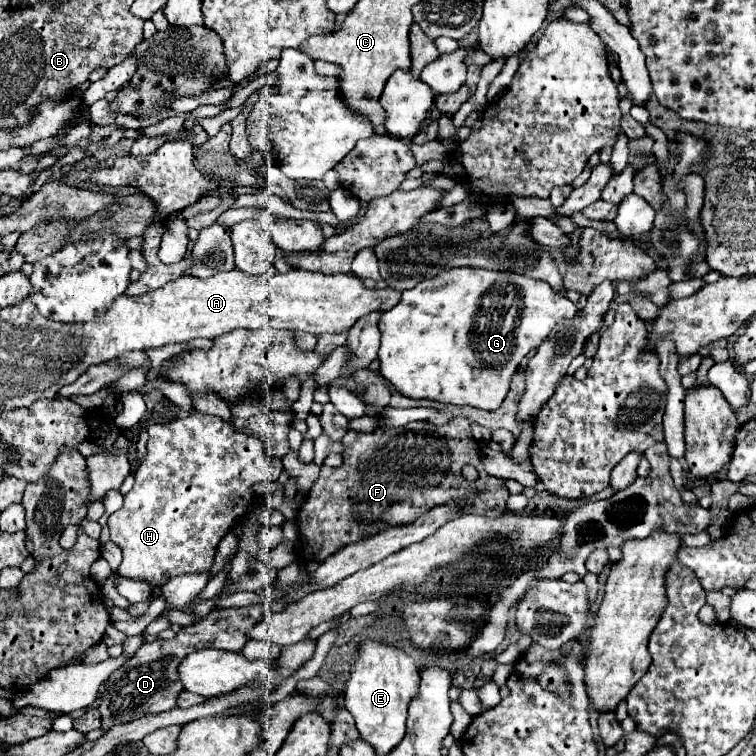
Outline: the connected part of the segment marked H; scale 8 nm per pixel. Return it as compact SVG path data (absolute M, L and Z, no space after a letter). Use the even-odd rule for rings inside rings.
M191 408L189 416L187 418L175 418L175 420L169 420L169 422L161 422L161 424L151 424L149 428L149 442L147 442L147 454L145 458L141 460L137 472L135 472L135 486L129 494L125 494L125 502L123 502L123 508L113 512L109 516L109 530L111 530L111 540L121 548L123 552L123 562L119 566L119 574L121 576L129 576L129 578L135 578L135 580L149 580L149 584L153 586L163 586L167 584L171 578L175 576L181 576L181 574L203 574L211 568L213 564L213 558L215 558L215 550L217 550L217 544L221 542L221 538L229 532L231 526L235 526L241 518L227 518L227 512L231 510L247 510L251 508L251 502L253 502L253 486L255 484L261 484L261 482L275 482L283 470L283 464L281 464L281 458L269 458L267 452L265 452L265 442L263 440L257 440L257 436L247 436L243 432L237 432L233 428L233 424L229 420L223 420L219 416L211 416L211 414L203 414L195 408Z

